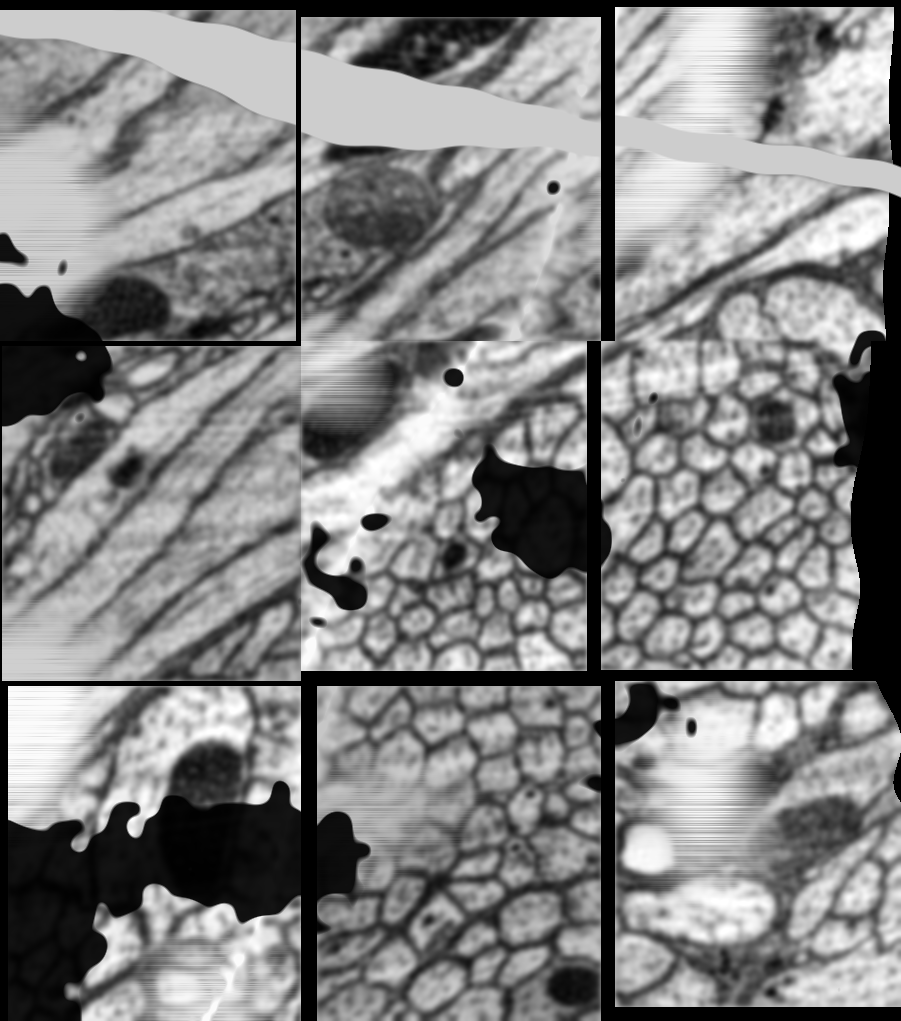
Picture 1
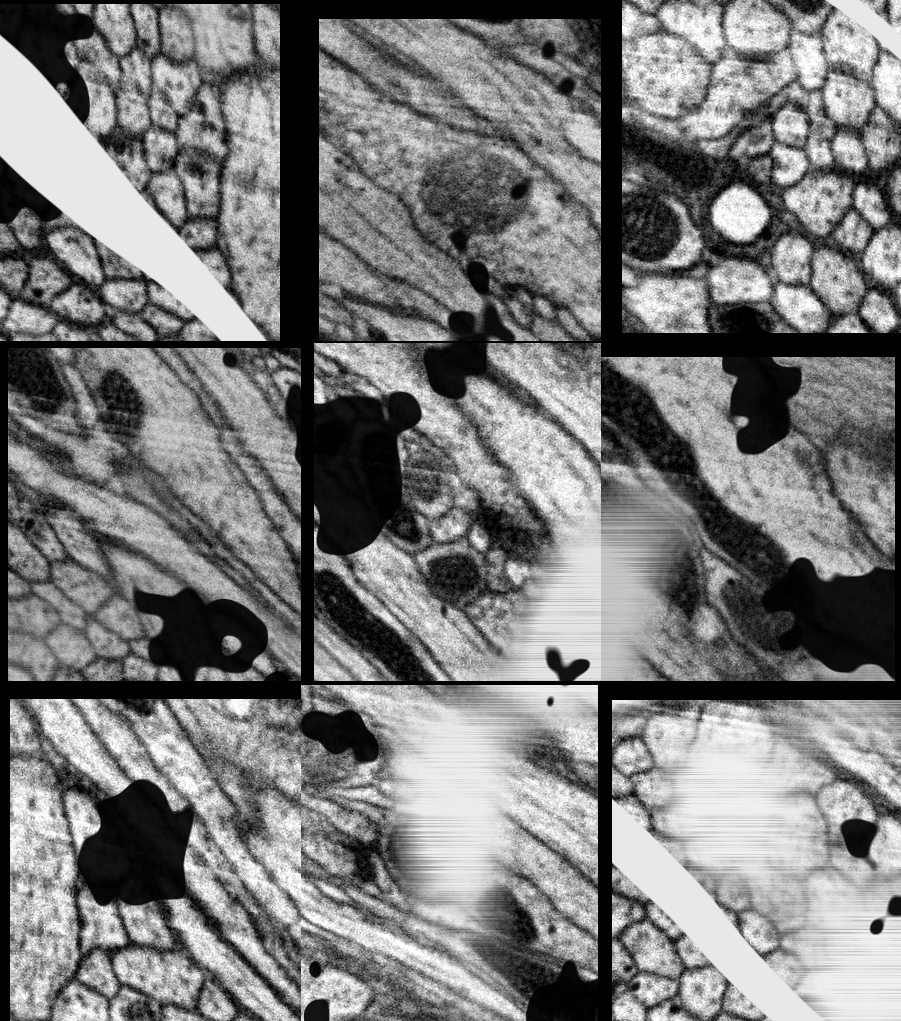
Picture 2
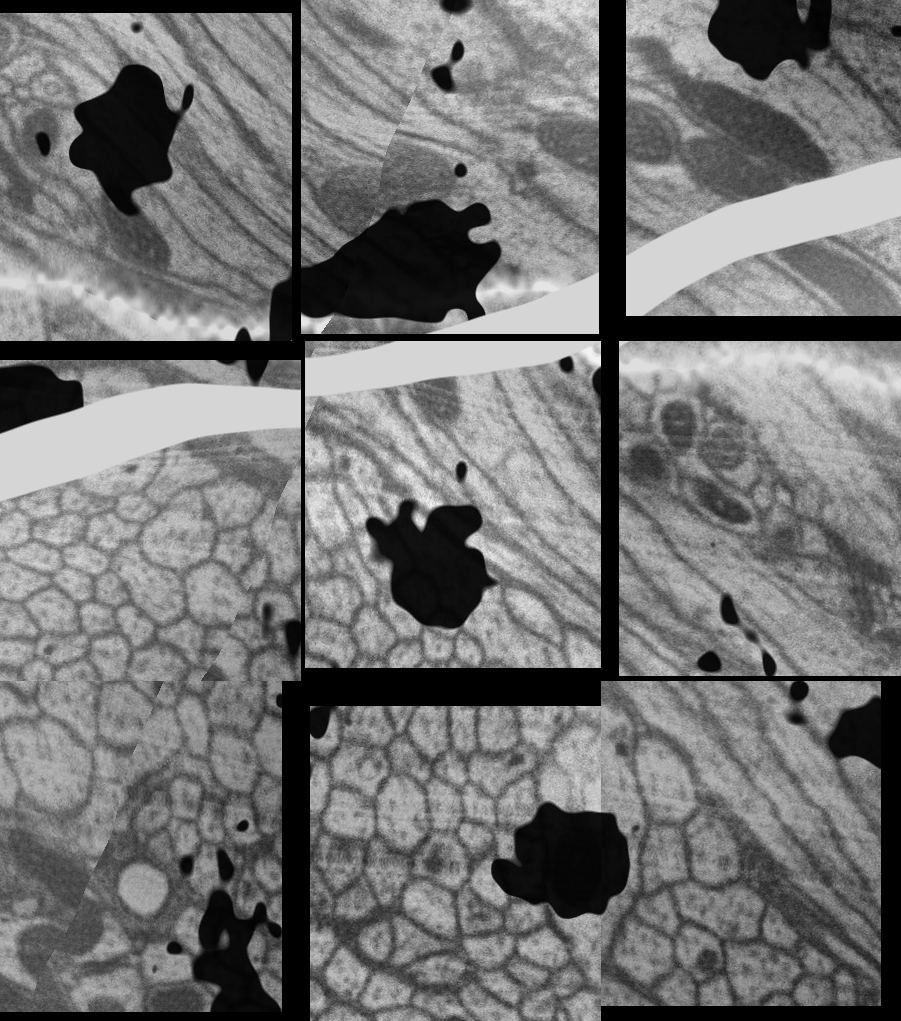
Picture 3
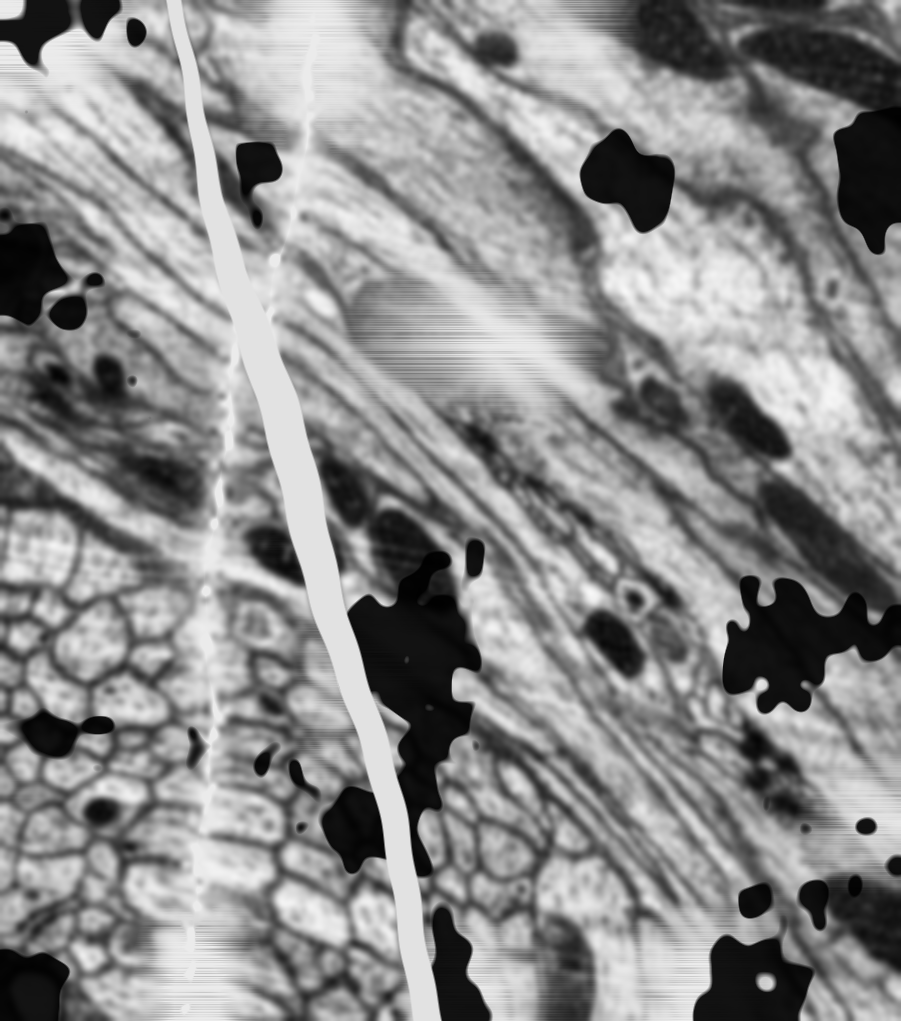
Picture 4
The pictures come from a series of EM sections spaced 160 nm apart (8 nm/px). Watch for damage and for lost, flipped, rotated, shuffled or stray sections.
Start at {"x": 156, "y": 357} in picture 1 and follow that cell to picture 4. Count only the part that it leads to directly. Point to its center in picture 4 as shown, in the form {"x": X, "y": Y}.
{"x": 606, "y": 559}

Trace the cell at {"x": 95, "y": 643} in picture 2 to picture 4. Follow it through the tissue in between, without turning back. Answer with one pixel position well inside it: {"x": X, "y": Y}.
{"x": 333, "y": 751}

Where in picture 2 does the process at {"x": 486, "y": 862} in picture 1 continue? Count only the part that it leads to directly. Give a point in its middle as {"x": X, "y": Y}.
{"x": 869, "y": 201}

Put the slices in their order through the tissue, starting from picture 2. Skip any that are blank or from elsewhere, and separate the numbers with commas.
2, 3, 4, 1

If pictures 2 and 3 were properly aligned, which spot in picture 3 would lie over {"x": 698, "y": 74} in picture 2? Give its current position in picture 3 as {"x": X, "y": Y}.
{"x": 79, "y": 788}

